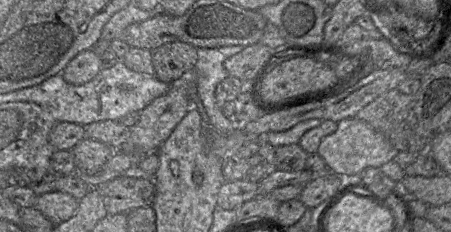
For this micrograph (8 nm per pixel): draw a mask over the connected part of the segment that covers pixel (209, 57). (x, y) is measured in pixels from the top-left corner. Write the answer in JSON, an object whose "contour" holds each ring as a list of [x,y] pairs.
{"contour":[[[244,46],[197,49],[198,58],[194,67],[196,93],[205,109],[209,124],[220,133],[234,132],[232,121],[224,116],[216,104],[215,91],[217,85],[230,76],[224,67],[224,62],[241,52]]]}

